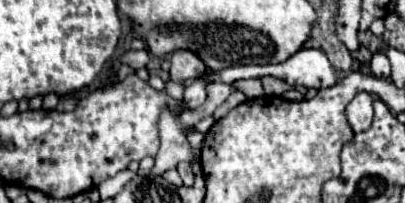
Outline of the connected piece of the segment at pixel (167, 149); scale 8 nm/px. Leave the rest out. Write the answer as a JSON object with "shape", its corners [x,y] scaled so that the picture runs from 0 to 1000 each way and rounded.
{"shape":[[[417,537],[398,547],[388,626],[398,675],[398,734],[383,764],[383,823],[378,823],[383,862],[402,862],[407,842],[432,833],[442,793],[472,793],[477,764],[491,764],[491,744],[467,714],[462,675],[452,665],[442,606],[432,596]]]}

